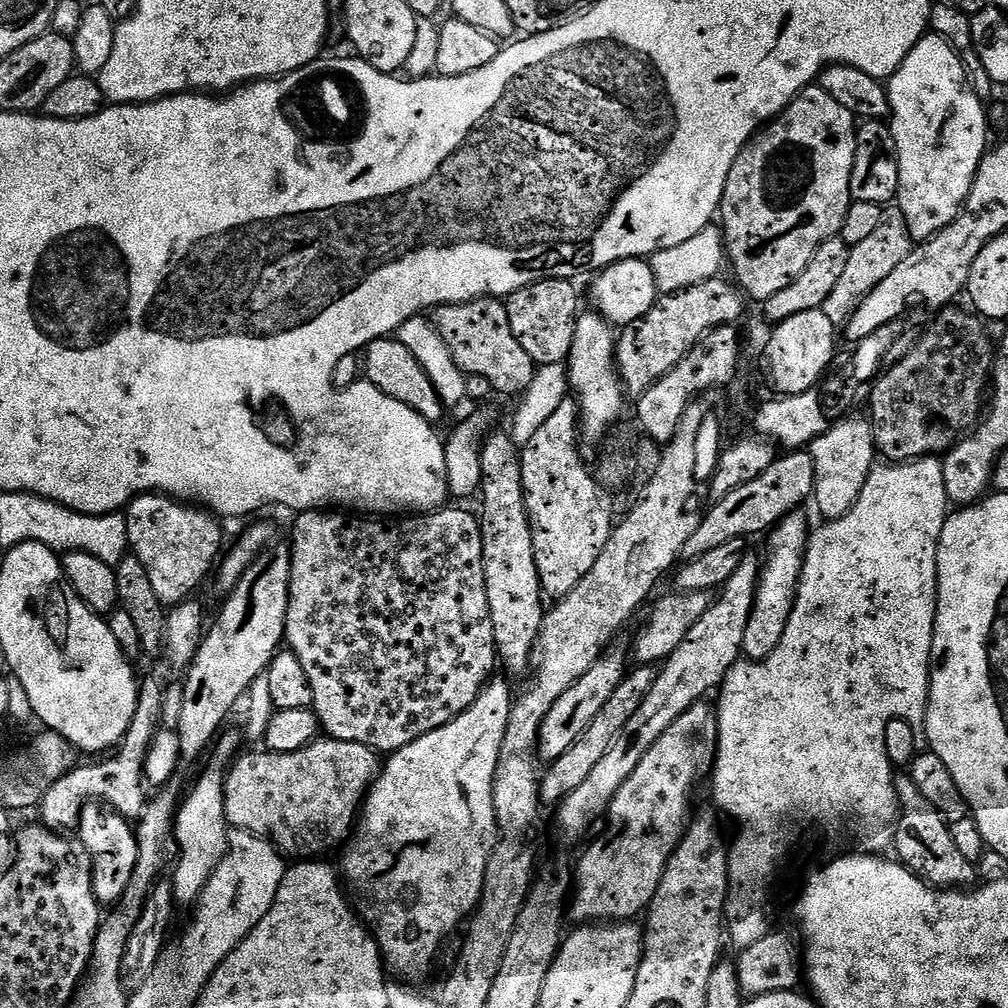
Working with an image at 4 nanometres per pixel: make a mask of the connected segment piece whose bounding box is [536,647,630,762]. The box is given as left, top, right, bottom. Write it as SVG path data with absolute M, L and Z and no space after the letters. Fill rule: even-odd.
M615 648L605 651L604 655L598 658L598 662L594 662L594 666L590 666L590 670L582 674L582 678L578 678L578 682L574 682L574 686L570 686L570 690L566 690L566 694L562 694L558 702L554 702L554 706L550 706L550 714L546 714L542 722L540 737L536 743L541 761L551 762L562 758L562 754L566 754L566 750L570 750L570 746L574 746L574 742L578 742L578 738L586 734L586 726L594 722L594 717L602 711L602 706L606 706L610 694L618 690L618 686L625 678L630 660L625 649L623 652L622 649Z

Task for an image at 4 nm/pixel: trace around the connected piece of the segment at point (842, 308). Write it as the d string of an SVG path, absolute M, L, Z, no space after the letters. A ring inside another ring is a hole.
M891 204L884 208L882 221L877 229L865 239L851 247L850 259L846 262L845 273L841 280L834 286L833 293L826 300L823 310L836 326L845 325L851 319L857 305L868 296L870 290L893 273L899 262L902 262L914 247L914 242L906 226L905 216L902 214L899 205Z

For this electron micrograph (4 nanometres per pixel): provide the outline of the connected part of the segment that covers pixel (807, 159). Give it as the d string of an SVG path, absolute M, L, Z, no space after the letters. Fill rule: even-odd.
M809 86L775 120L761 128L738 154L738 158L726 178L726 186L720 199L718 220L721 220L719 223L722 225L724 234L727 263L730 268L732 264L732 272L736 275L737 280L735 283L749 301L763 302L774 298L774 294L778 294L778 290L786 290L786 286L790 286L790 282L794 282L794 278L798 278L798 274L802 274L802 270L806 270L806 266L810 262L810 258L814 258L818 246L822 246L822 242L840 235L842 222L846 222L848 207L854 202L850 194L850 174L854 170L857 127L857 117L852 116L850 110L846 110L846 106L834 102L834 98L830 98L830 94L826 94L818 86Z

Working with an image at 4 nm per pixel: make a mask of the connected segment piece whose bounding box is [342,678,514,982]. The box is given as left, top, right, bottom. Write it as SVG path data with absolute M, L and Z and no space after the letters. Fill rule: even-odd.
M499 678L489 680L478 694L478 698L466 711L455 716L450 722L446 722L446 726L442 726L438 730L430 730L430 734L402 746L383 761L376 779L372 782L372 787L368 790L368 795L364 798L362 811L354 828L354 835L347 841L346 847L343 849L343 852L345 852L342 880L350 893L354 911L366 925L368 931L372 933L372 937L376 939L376 944L380 948L380 954L387 971L391 975L393 972L396 975L393 977L399 978L401 981L416 982L412 980L426 979L432 972L432 963L435 962L440 947L455 934L456 927L460 923L461 927L471 917L480 904L480 895L484 889L484 879L486 878L486 866L490 862L490 854L494 850L498 839L496 811L494 810L494 800L492 798L494 774L500 757L502 738L506 736L506 726L509 722L514 699L514 688L512 692L511 686L507 684L509 681L504 680L499 680Z

